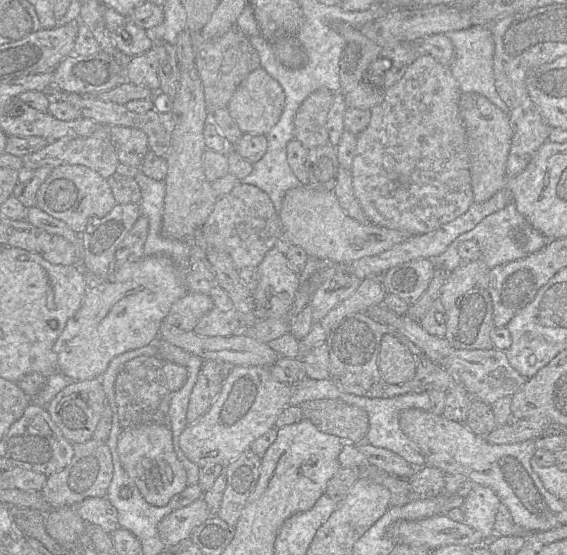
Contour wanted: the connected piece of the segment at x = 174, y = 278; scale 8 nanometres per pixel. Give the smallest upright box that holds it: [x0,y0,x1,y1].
[53,256,189,382]

